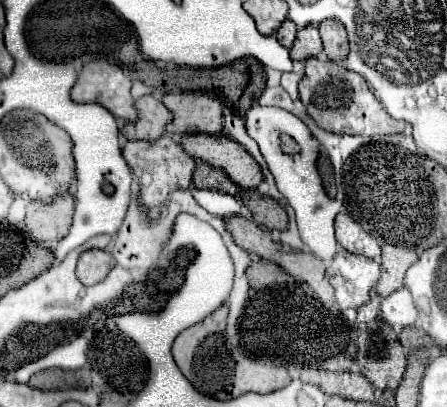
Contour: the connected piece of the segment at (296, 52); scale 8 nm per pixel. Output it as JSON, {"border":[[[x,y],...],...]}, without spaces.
{"border":[[[306,27],[300,29],[296,35],[296,41],[290,49],[290,59],[292,61],[306,61],[310,57],[316,57],[322,51],[322,39],[318,35],[316,27]]]}

